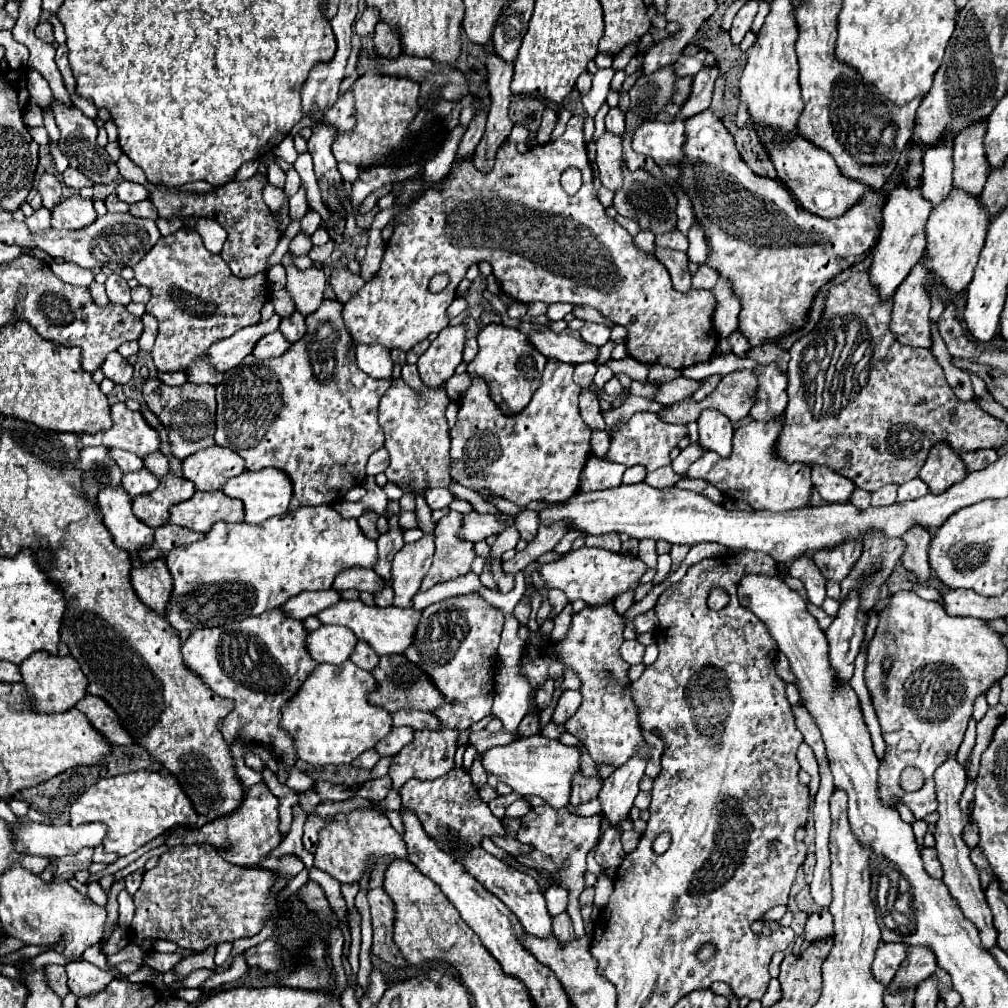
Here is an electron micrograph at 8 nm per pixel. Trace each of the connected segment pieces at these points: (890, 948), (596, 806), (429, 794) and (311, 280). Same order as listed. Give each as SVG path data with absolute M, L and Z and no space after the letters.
M881 943L877 949L877 957L873 961L873 973L875 977L887 985L891 977L897 973L901 963L907 957L907 943Z
M593 799L583 805L580 805L577 808L573 808L570 803L566 805L566 808L580 816L592 816L598 813L601 813L601 805L598 799Z
M451 769L451 773L433 781L411 779L401 787L401 799L403 807L409 807L419 815L427 835L453 857L461 857L469 853L469 849L481 847L483 839L507 837L501 821L479 797L479 789L471 783L471 775L465 769Z
M285 253L281 263L287 269L287 293L291 295L297 311L301 315L313 313L319 307L319 303L323 301L323 291L327 285L323 269L301 271L293 265L291 253Z

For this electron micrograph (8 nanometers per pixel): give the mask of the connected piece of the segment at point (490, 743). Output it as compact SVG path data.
M481 729L481 731L471 731L469 733L469 743L479 751L487 751L491 747L497 747L497 745L509 745L515 737L519 737L519 733L511 735L511 733L505 733L505 731L499 731L499 733L491 733L487 729Z

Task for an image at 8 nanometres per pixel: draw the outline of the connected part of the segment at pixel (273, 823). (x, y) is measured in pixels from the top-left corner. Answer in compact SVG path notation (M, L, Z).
M265 781L245 789L245 797L235 811L225 817L219 817L211 823L203 825L201 843L215 845L225 861L237 863L239 867L259 867L259 863L269 857L269 853L283 841L283 833L279 831L279 799L269 791Z

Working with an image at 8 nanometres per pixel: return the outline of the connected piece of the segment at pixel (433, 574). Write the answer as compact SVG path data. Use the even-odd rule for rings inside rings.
M449 511L435 527L435 555L433 565L423 577L421 589L431 589L437 583L447 583L459 579L471 571L475 559L473 543L459 537L463 527L463 515Z

